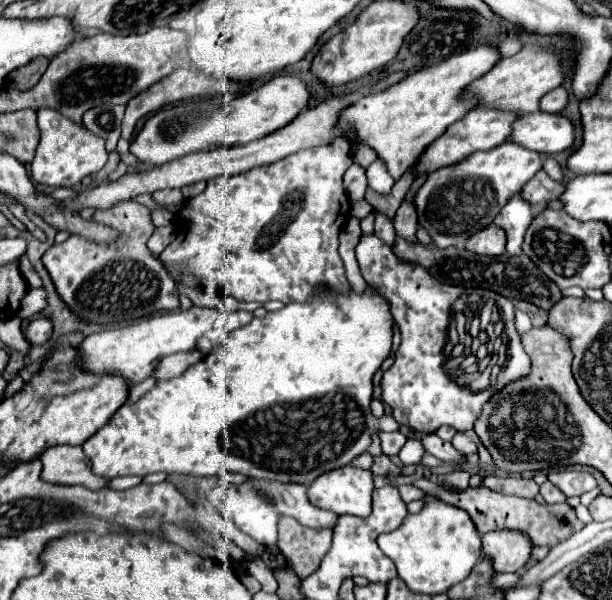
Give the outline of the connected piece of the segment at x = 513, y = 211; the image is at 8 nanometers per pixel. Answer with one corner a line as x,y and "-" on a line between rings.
514,196
508,206
500,210
500,214
494,218
494,224
500,226
506,232
506,254
522,254
520,244
524,238
526,228
530,226
534,214
522,196

